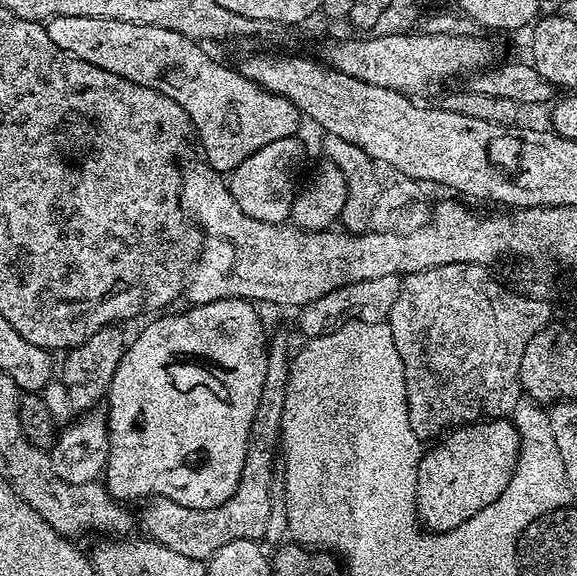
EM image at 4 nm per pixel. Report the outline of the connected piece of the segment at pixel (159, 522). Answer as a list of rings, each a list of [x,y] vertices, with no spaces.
[[[277,332],[268,337],[267,374],[263,378],[263,394],[259,394],[259,407],[255,410],[255,418],[251,422],[251,434],[247,442],[247,454],[243,454],[243,474],[239,478],[239,486],[227,502],[214,508],[199,510],[179,506],[179,502],[171,502],[162,496],[148,497],[140,505],[139,524],[145,527],[144,535],[150,540],[167,546],[167,550],[176,550],[186,558],[208,560],[227,542],[236,540],[264,541],[267,534],[267,522],[271,515],[271,482],[275,475],[273,463],[279,460],[279,441],[281,439],[281,423],[283,422],[283,402],[287,402],[287,382],[289,381],[289,365],[291,348],[289,340],[283,333]]]

